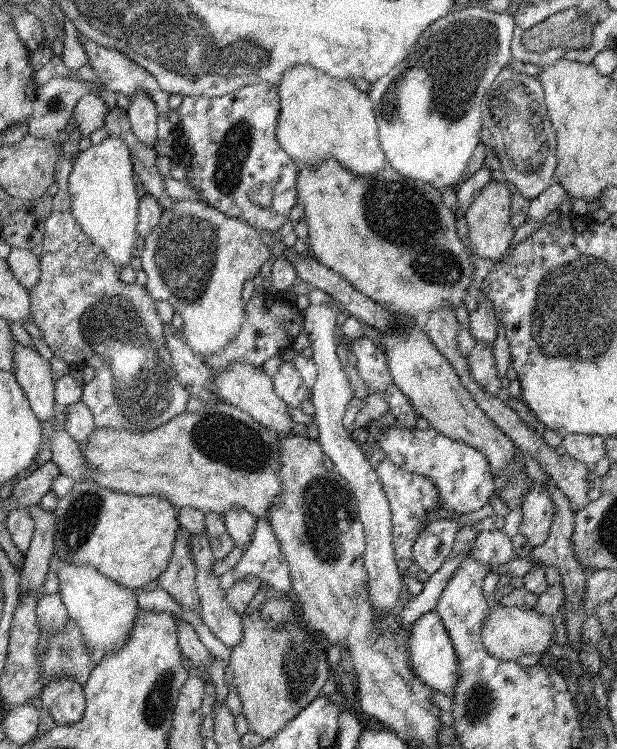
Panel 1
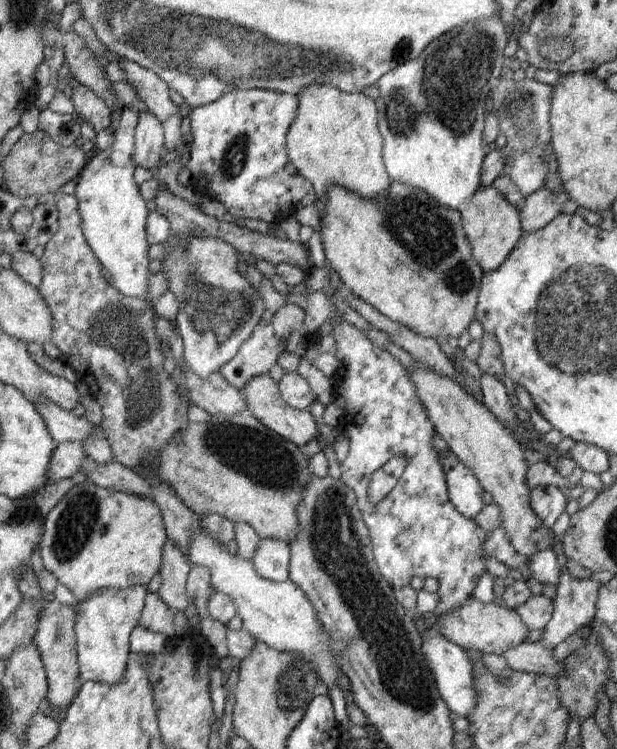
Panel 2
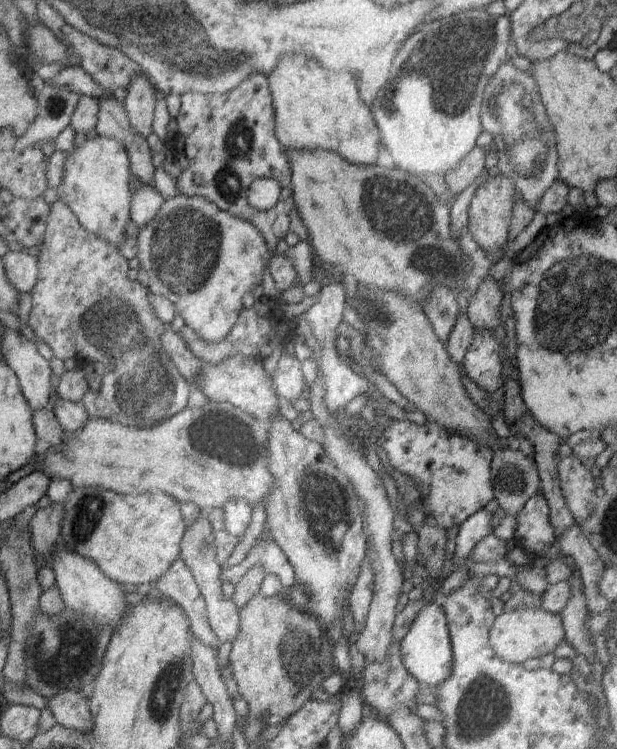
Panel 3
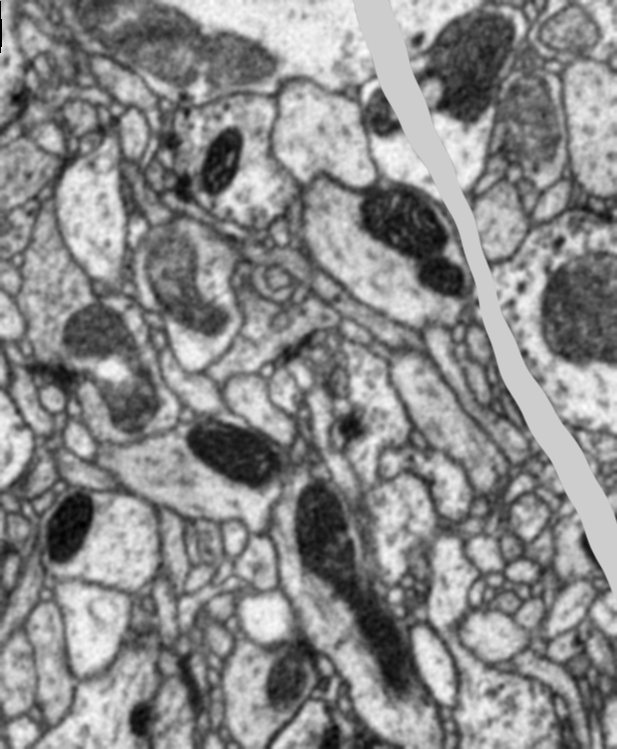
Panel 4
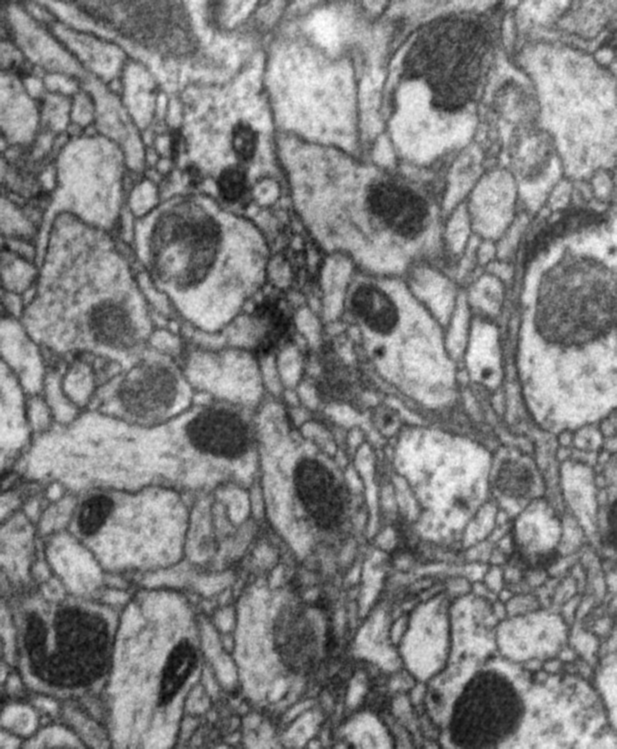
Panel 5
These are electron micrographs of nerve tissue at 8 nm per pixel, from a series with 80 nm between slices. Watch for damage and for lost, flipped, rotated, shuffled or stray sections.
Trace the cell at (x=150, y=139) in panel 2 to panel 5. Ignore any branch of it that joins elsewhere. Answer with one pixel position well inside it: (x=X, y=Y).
(x=140, y=88)

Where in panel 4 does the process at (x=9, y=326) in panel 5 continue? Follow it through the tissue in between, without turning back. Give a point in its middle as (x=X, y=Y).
(x=24, y=394)

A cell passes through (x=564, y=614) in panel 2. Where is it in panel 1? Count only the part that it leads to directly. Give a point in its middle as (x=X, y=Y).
(x=602, y=587)

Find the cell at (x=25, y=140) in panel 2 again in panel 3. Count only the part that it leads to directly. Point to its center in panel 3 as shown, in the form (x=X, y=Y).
(x=24, y=175)

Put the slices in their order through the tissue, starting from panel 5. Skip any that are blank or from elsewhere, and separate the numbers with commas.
5, 3, 1, 4, 2

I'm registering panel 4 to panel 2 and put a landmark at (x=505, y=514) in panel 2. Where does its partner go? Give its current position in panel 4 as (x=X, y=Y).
(x=492, y=520)

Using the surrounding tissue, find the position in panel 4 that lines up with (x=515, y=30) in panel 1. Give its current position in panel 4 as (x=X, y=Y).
(x=530, y=23)

